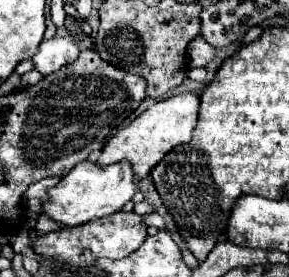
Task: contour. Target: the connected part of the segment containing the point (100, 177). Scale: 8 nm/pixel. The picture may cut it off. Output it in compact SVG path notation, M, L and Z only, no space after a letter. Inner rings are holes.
M83 161L75 169L71 169L69 175L59 181L59 185L47 189L47 199L41 203L41 207L43 215L53 219L55 223L63 227L77 227L89 223L95 217L107 217L121 211L123 205L131 201L135 191L137 183L133 177L133 169L125 161L107 167L97 167L95 163Z

